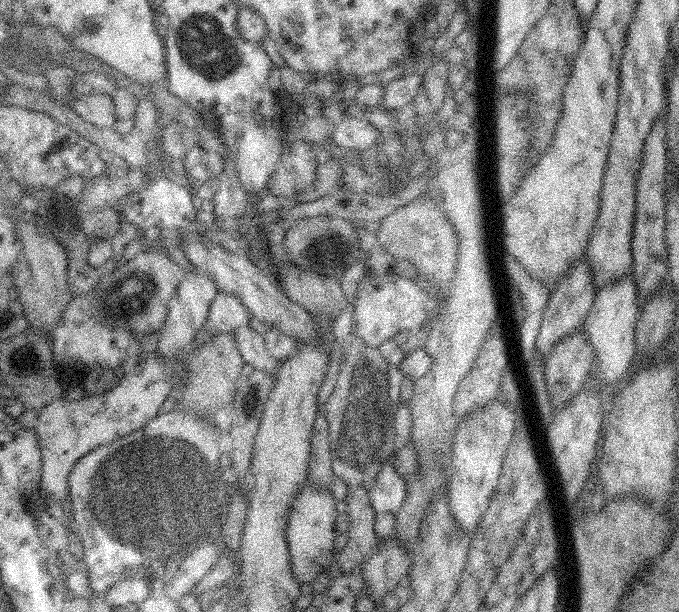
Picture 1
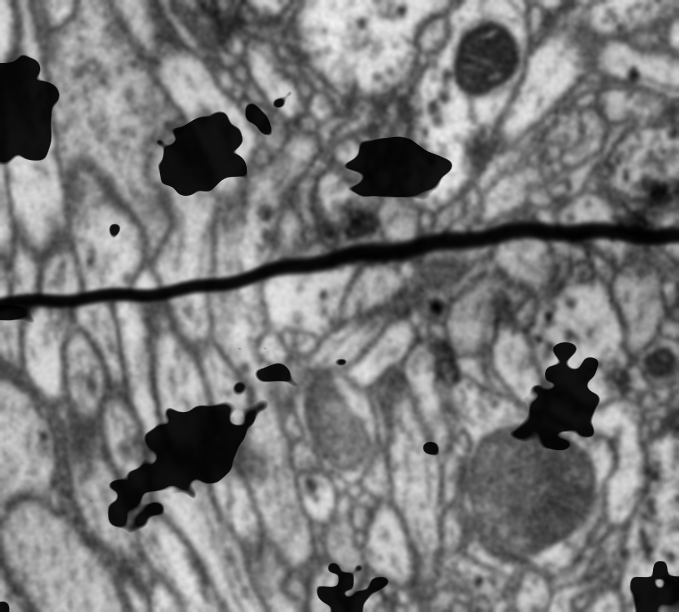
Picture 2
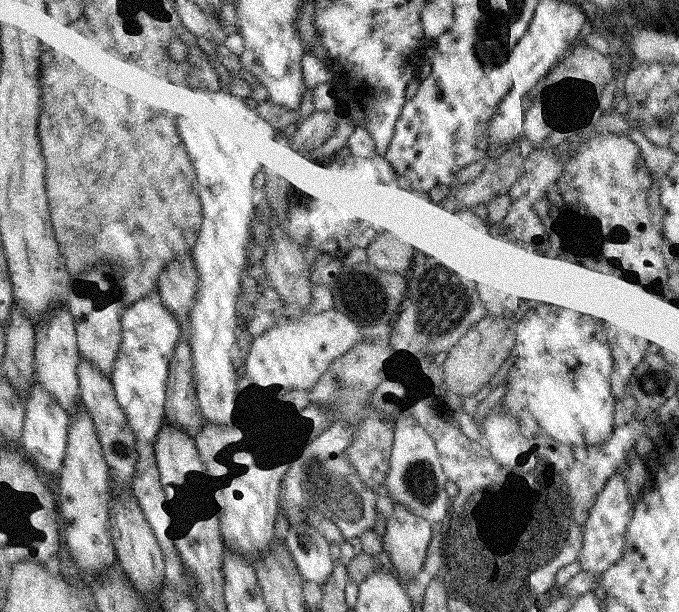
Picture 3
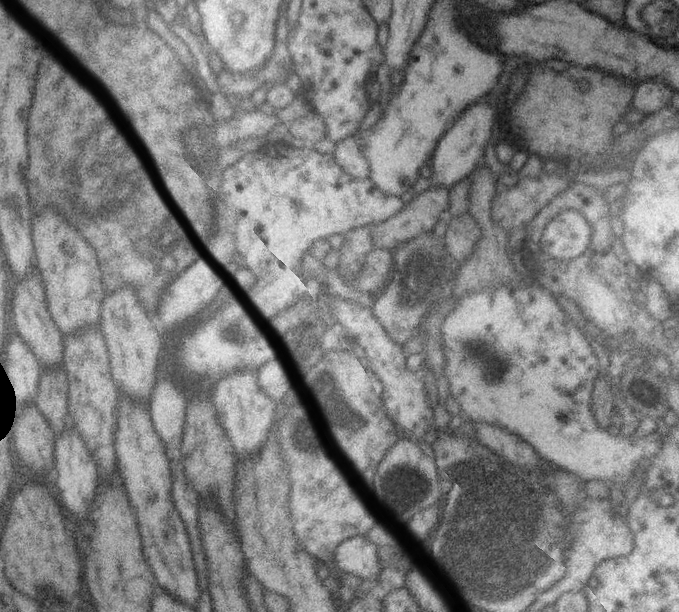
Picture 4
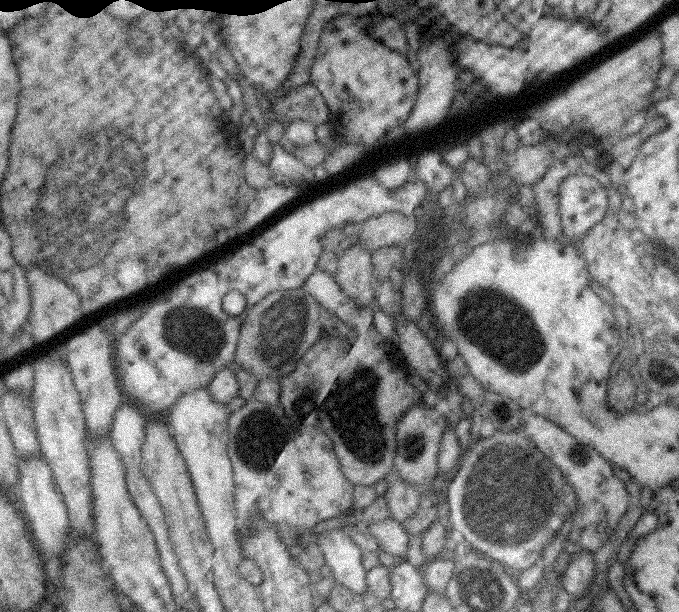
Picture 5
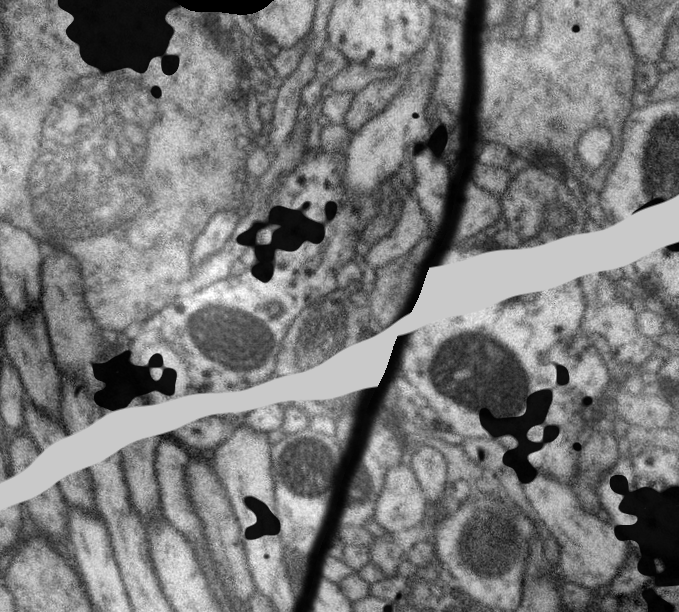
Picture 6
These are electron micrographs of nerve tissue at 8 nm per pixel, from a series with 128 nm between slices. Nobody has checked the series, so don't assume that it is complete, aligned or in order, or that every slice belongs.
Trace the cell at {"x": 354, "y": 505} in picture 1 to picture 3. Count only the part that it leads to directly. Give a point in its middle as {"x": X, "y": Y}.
{"x": 334, "y": 590}

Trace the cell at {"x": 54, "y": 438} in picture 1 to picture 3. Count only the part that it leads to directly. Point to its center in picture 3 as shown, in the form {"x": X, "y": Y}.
{"x": 604, "y": 543}

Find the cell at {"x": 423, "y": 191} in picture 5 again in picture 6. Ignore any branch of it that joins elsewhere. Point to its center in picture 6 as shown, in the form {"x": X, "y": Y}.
{"x": 413, "y": 225}

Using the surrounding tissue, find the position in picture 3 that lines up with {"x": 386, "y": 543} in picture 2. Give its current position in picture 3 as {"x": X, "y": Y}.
{"x": 378, "y": 590}

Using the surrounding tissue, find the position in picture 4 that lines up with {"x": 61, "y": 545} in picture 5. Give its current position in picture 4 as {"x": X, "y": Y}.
{"x": 100, "y": 555}

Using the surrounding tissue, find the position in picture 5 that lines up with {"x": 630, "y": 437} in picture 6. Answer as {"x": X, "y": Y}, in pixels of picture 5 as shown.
{"x": 645, "y": 400}

